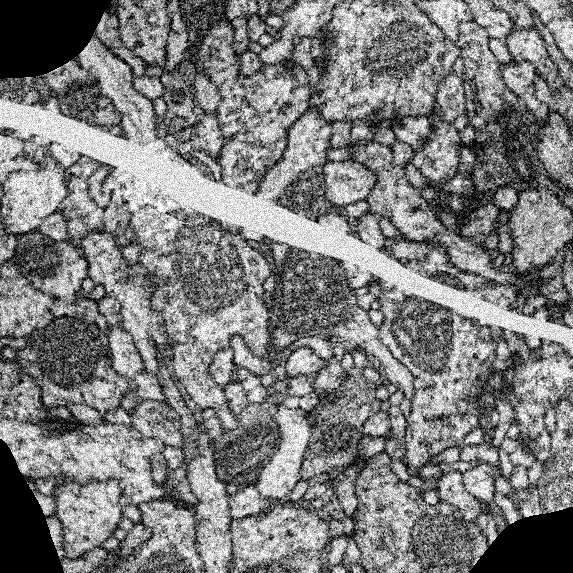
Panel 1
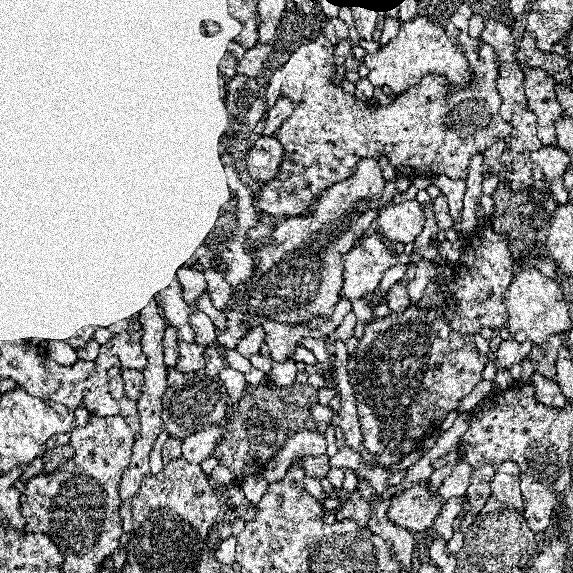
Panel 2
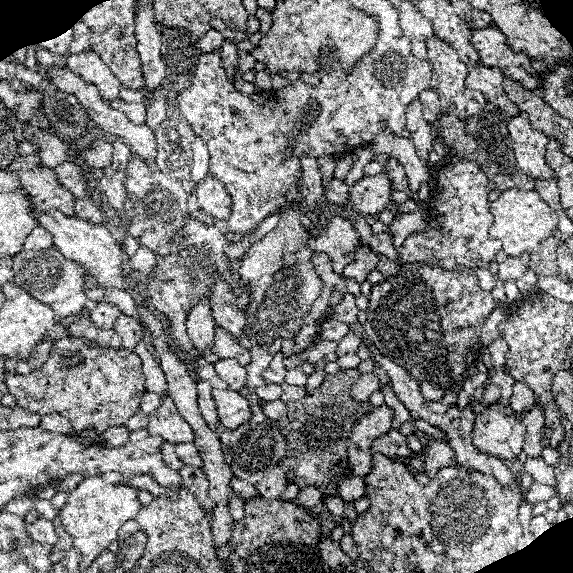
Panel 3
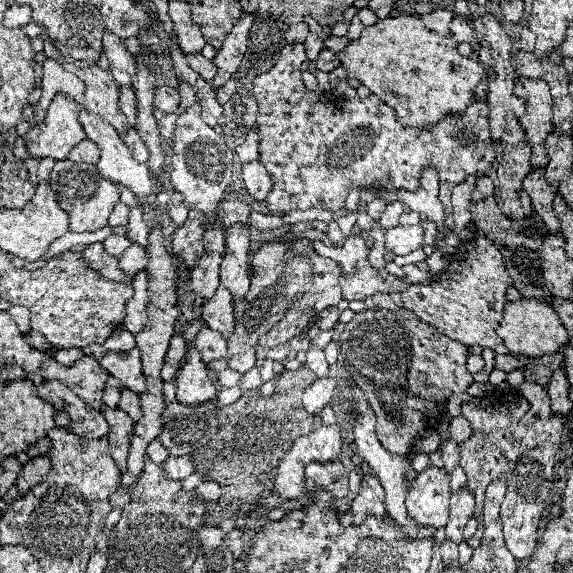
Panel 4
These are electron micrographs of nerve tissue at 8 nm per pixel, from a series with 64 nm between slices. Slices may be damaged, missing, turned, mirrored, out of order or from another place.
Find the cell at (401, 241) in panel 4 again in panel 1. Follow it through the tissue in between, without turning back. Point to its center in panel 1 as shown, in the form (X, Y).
(346, 183)

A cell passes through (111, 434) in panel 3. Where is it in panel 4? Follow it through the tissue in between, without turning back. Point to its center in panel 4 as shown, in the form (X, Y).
(68, 358)

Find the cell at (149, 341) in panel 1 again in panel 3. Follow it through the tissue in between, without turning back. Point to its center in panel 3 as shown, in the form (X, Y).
(94, 246)

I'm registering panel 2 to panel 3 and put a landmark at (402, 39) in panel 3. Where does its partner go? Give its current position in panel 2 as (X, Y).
(496, 95)

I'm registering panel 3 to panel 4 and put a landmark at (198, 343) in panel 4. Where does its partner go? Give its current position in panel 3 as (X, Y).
(218, 376)

